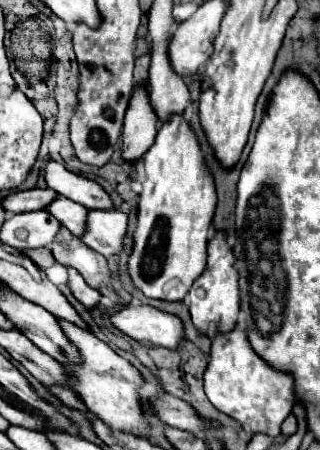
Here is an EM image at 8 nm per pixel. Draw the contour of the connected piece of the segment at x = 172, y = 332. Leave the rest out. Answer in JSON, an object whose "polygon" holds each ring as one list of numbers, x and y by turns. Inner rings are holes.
{"polygon":[[124,306,110,316,110,322,118,332,130,336,132,340,146,342,152,346,172,348,184,342,184,326,180,318,160,312,152,306]]}

